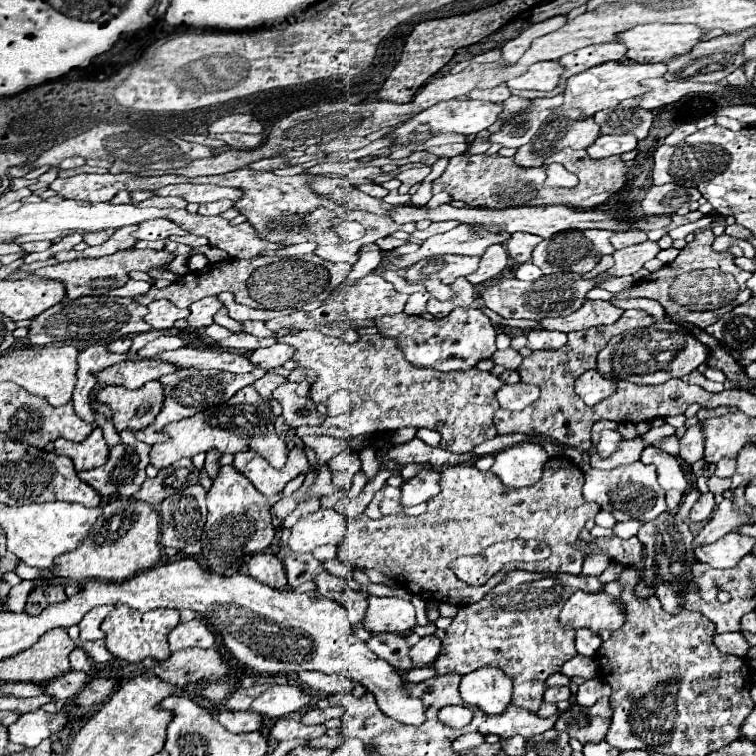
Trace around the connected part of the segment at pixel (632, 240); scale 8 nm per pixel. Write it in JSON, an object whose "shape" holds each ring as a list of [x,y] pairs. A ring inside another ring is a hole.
{"shape":[[[619,231],[611,237],[611,243],[615,249],[623,249],[629,245],[637,245],[637,243],[645,243],[647,241],[647,233],[645,231]]]}

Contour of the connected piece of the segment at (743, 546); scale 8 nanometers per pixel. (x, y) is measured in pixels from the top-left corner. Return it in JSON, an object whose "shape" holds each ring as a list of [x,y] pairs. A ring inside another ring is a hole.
{"shape":[[[731,531],[717,539],[715,543],[701,545],[695,549],[695,559],[699,563],[707,563],[715,569],[729,569],[735,567],[735,563],[751,553],[751,547],[755,545],[753,537],[745,537],[739,531]]]}

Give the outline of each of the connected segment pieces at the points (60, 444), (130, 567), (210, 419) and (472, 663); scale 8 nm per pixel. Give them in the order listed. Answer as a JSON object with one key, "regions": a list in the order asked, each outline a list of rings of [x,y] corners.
{"regions":[[[[95,427],[91,431],[91,435],[81,443],[71,443],[67,439],[57,439],[55,441],[55,453],[69,457],[77,471],[85,471],[85,469],[101,467],[107,461],[109,447],[103,439],[101,427]]],[[[117,497],[103,505],[103,517],[99,517],[99,521],[93,525],[87,541],[83,541],[83,545],[79,545],[75,551],[57,557],[57,567],[53,573],[57,577],[67,577],[73,581],[123,581],[129,575],[145,571],[153,567],[161,557],[159,523],[159,513],[145,501],[139,501],[135,497]]],[[[243,387],[225,405],[211,407],[201,413],[195,413],[193,417],[169,423],[161,433],[167,435],[169,439],[163,443],[155,443],[149,453],[151,465],[155,465],[157,469],[163,469],[183,457],[207,453],[211,449],[219,451],[221,455],[239,451],[257,451],[273,467],[283,467],[287,459],[287,443],[275,431],[275,415],[269,403],[253,387]]],[[[511,571],[483,601],[461,605],[447,635],[439,659],[433,663],[439,675],[457,671],[461,675],[481,667],[497,667],[513,681],[511,705],[537,713],[543,703],[545,679],[577,655],[575,631],[559,629],[557,615],[575,591],[597,593],[603,583],[599,575],[571,573],[527,573]]]]}

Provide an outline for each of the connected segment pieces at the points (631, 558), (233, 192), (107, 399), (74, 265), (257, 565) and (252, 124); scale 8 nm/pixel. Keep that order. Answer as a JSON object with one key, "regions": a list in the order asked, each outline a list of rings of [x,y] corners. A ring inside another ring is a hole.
{"regions":[[[[611,537],[611,539],[595,539],[597,545],[609,553],[609,557],[617,563],[623,563],[627,567],[637,565],[643,559],[643,545],[637,537],[631,537],[627,541],[619,539],[619,537]]],[[[183,183],[183,185],[167,185],[161,189],[151,191],[153,195],[161,195],[161,197],[181,197],[187,203],[213,203],[219,199],[231,199],[237,201],[241,197],[241,189],[233,189],[233,187],[219,187],[219,185],[191,185],[191,183]]],[[[149,381],[139,389],[125,389],[121,385],[107,385],[105,389],[99,391],[97,397],[99,397],[99,401],[111,405],[111,409],[113,409],[113,425],[115,425],[117,431],[121,431],[125,427],[137,431],[137,429],[149,427],[155,421],[155,417],[159,415],[161,407],[165,403],[165,389],[163,389],[163,385],[159,381]]],[[[129,249],[129,251],[119,251],[113,253],[109,257],[101,257],[101,259],[77,259],[77,261],[67,261],[67,263],[59,263],[59,265],[49,265],[43,269],[37,269],[35,275],[41,279],[53,279],[53,281],[61,281],[65,287],[65,297],[69,299],[77,299],[83,295],[105,295],[107,291],[125,285],[125,281],[129,279],[129,271],[147,271],[151,267],[163,267],[167,265],[175,255],[167,253],[167,251],[139,251],[139,249]]],[[[255,553],[247,563],[249,575],[273,589],[287,587],[287,575],[281,559],[273,553]]],[[[227,115],[209,127],[209,135],[219,133],[261,133],[263,127],[253,115]]]]}

